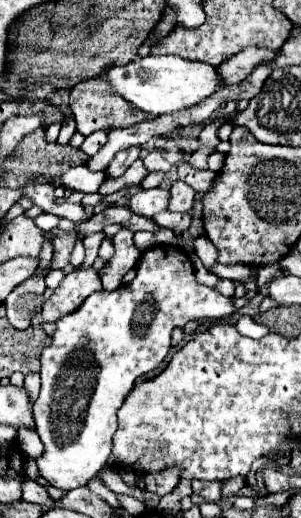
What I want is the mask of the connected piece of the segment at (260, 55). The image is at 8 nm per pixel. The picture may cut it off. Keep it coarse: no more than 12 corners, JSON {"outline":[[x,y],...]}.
{"outline":[[246,48],[216,66],[224,84],[244,80],[276,52]]}

